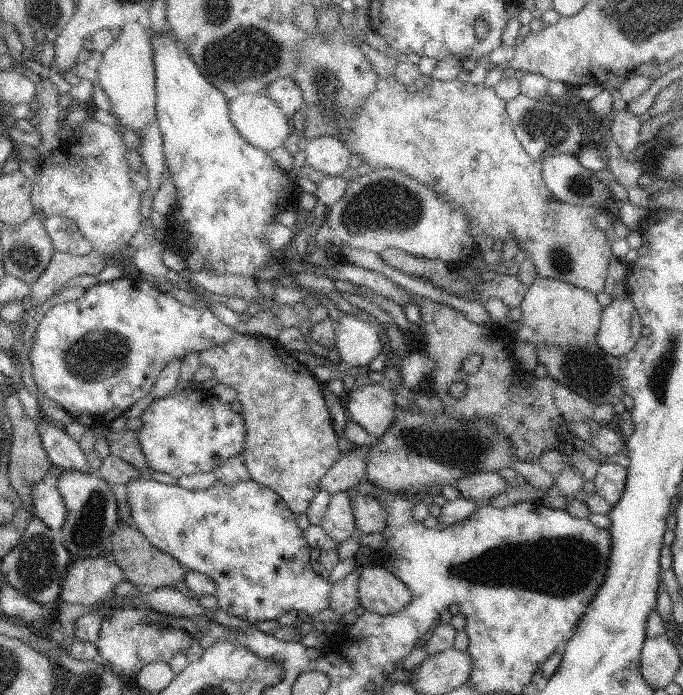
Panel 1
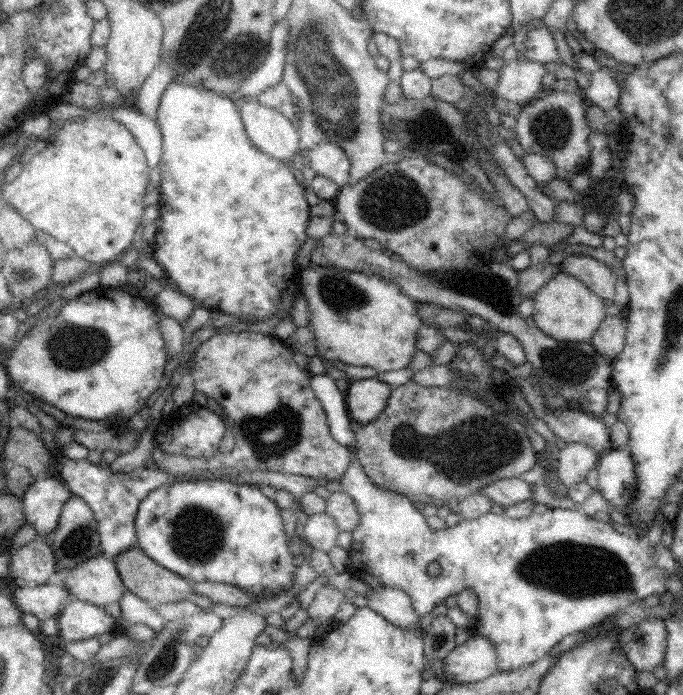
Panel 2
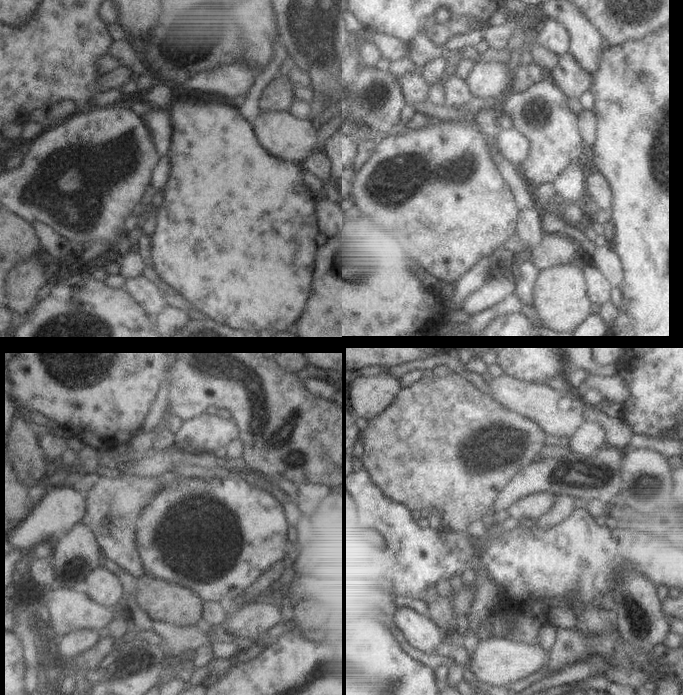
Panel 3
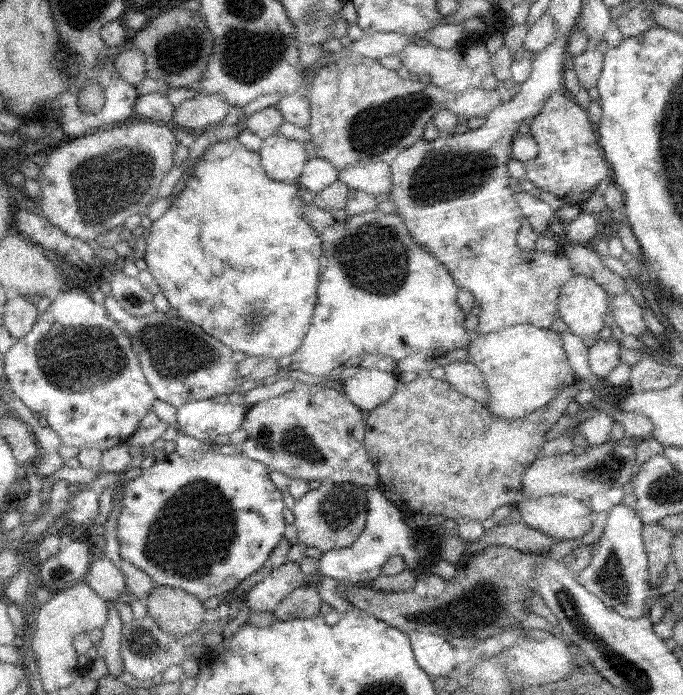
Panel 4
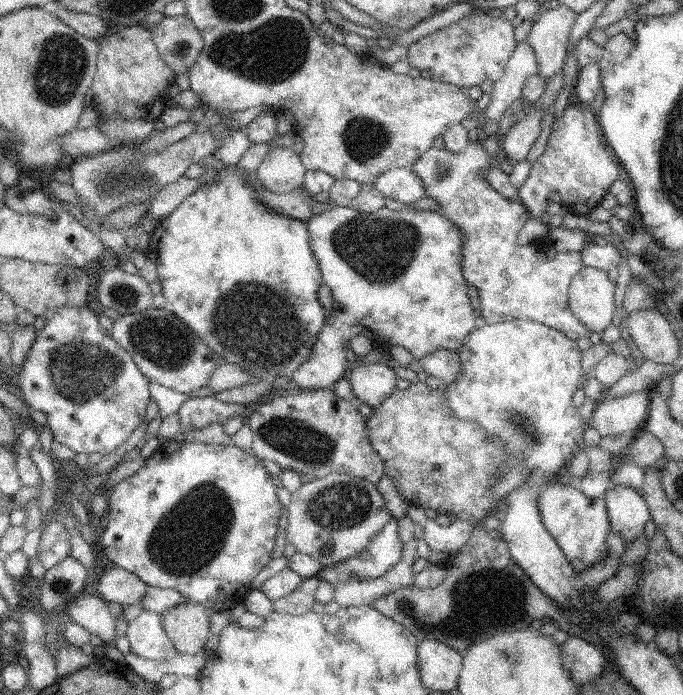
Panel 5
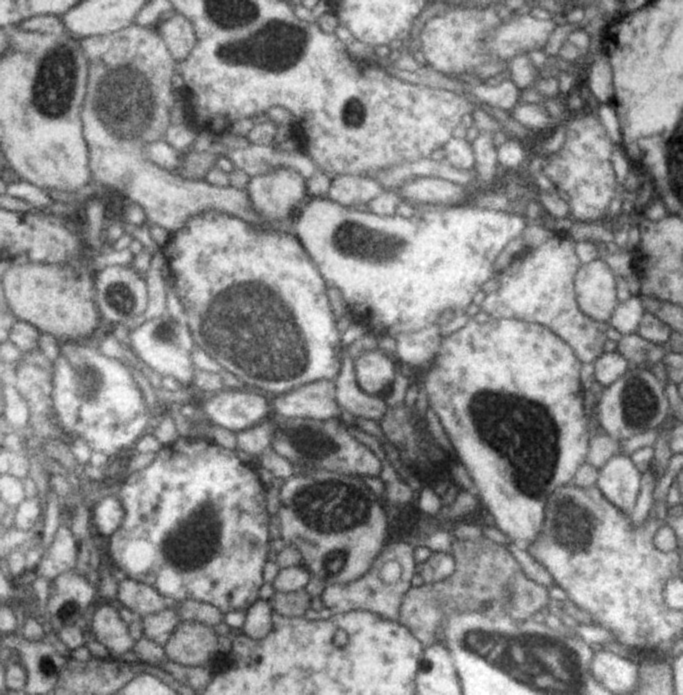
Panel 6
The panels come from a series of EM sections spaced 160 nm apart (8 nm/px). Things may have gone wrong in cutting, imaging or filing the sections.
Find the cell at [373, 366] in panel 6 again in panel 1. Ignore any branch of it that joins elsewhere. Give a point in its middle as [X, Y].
[373, 407]

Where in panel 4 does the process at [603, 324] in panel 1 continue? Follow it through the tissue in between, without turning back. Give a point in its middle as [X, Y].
[604, 356]

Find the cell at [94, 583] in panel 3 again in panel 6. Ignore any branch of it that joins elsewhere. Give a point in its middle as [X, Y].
[141, 599]

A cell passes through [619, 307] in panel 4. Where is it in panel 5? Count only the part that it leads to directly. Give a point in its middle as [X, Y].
[652, 336]

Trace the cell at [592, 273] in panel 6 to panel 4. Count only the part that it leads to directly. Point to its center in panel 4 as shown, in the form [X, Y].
[582, 304]

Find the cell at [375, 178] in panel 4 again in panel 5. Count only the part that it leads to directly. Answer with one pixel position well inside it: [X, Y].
[405, 186]

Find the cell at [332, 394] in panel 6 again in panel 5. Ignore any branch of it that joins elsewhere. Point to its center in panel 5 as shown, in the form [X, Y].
[397, 276]

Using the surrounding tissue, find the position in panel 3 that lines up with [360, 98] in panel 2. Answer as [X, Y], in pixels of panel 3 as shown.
[345, 86]

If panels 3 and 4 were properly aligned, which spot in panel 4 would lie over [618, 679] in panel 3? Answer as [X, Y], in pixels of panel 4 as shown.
[614, 679]

